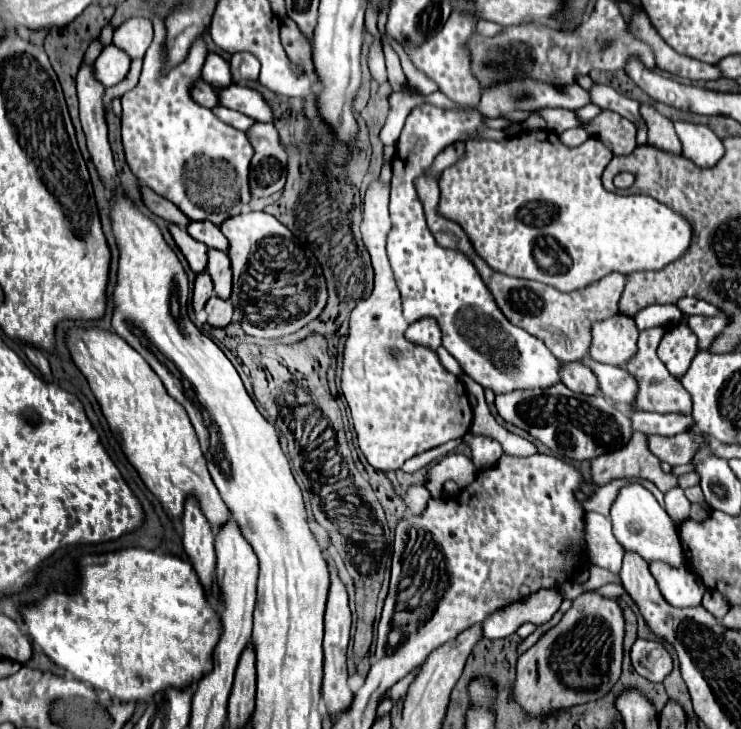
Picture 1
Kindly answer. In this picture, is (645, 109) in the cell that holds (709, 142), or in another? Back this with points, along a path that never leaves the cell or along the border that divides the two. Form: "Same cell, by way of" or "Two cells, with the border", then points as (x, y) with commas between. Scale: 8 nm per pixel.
Two cells, with the border (674, 121), (674, 128), (676, 129), (676, 134), (678, 134), (678, 138), (680, 138), (680, 142), (682, 142), (682, 154)

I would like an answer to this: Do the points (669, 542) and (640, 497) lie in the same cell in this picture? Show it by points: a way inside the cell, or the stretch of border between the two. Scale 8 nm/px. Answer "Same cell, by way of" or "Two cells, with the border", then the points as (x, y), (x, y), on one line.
Same cell, by way of (660, 519)

